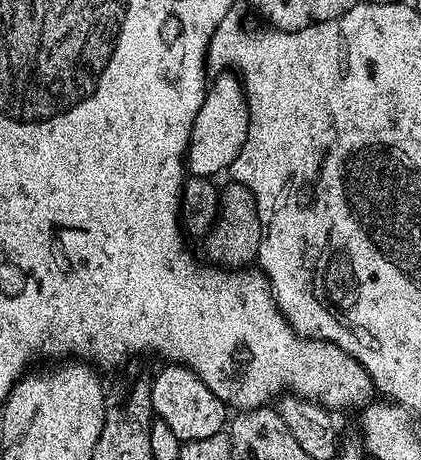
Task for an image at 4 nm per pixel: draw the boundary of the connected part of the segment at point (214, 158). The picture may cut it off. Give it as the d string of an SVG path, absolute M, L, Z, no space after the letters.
M221 73L217 80L208 84L203 105L199 105L199 113L195 117L195 125L191 129L189 149L187 152L187 171L190 176L217 177L220 171L228 172L233 162L239 157L243 149L243 141L247 141L247 129L249 128L249 106L245 100L244 86L236 74Z

